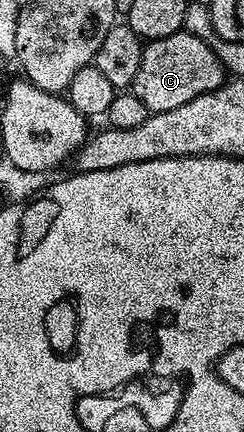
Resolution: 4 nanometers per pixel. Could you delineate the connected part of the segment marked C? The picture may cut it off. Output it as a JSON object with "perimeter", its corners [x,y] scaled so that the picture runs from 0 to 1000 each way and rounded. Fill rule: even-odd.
{"perimeter":[[[758,67],[721,74],[705,86],[611,93],[582,111],[574,132],[574,160],[549,181],[541,218],[574,225],[590,243],[619,262],[725,252],[734,243],[770,243],[787,225],[820,225],[857,211],[881,211],[914,192],[930,190],[934,167],[885,132],[885,123],[820,86],[787,83]]]}

